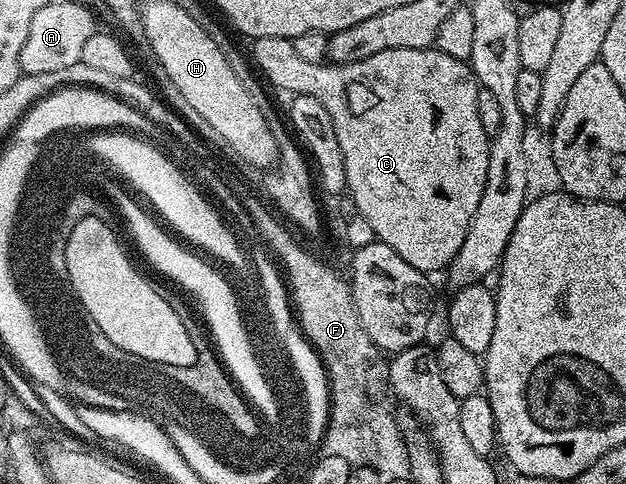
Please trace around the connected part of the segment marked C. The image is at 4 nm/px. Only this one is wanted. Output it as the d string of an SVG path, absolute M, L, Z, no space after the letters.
M256 36L253 44L254 67L268 85L271 83L286 94L317 98L329 110L345 158L347 192L355 199L354 211L373 226L376 241L397 250L409 266L424 274L442 273L461 250L461 242L465 242L477 202L485 194L485 174L489 174L491 145L477 115L480 86L470 63L432 46L421 50L381 50L373 58L348 64L314 64L304 62L285 38Z

